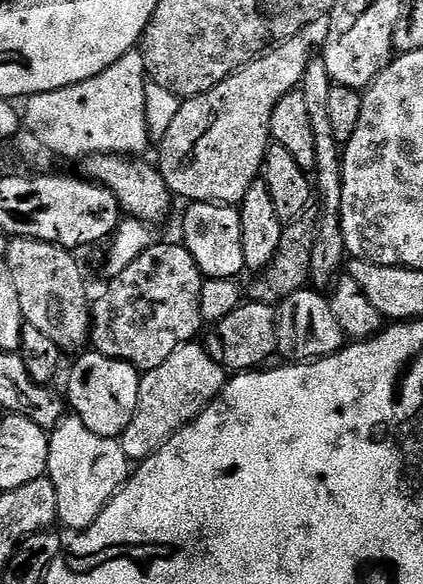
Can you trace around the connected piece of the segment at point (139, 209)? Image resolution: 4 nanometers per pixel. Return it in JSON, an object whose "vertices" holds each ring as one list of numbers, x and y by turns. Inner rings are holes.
{"vertices":[[99,152,93,156,83,157,79,164,83,179,110,189,120,203,121,209,133,220,160,220,172,208,174,197,155,163,147,164,144,158,121,156,114,152]]}

